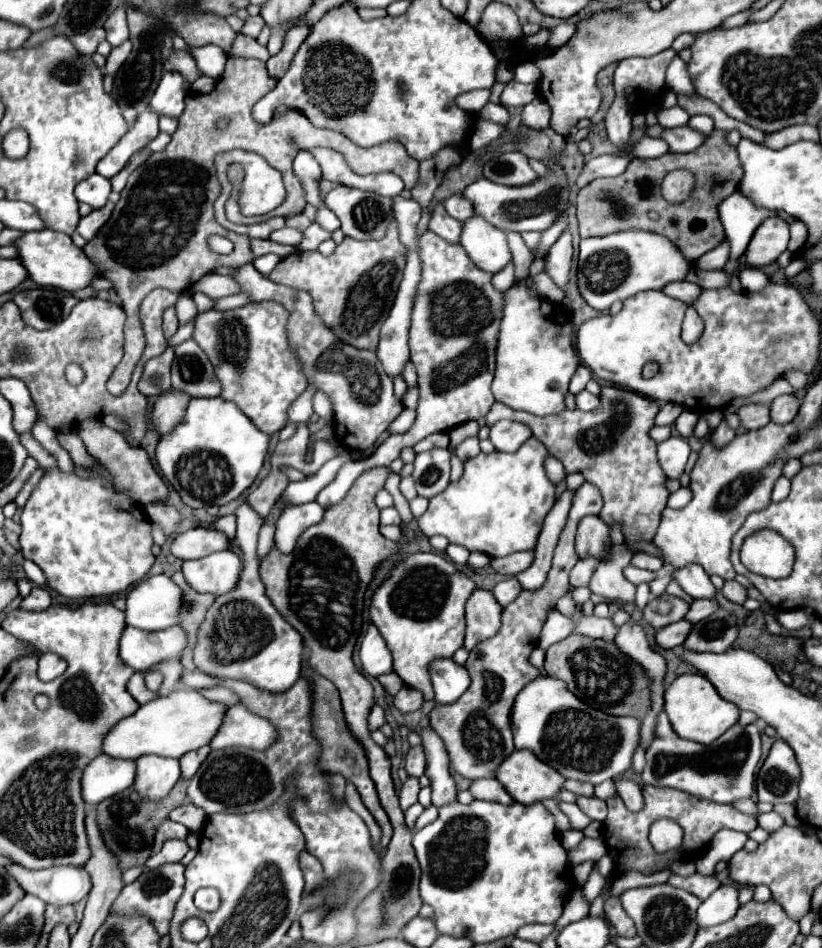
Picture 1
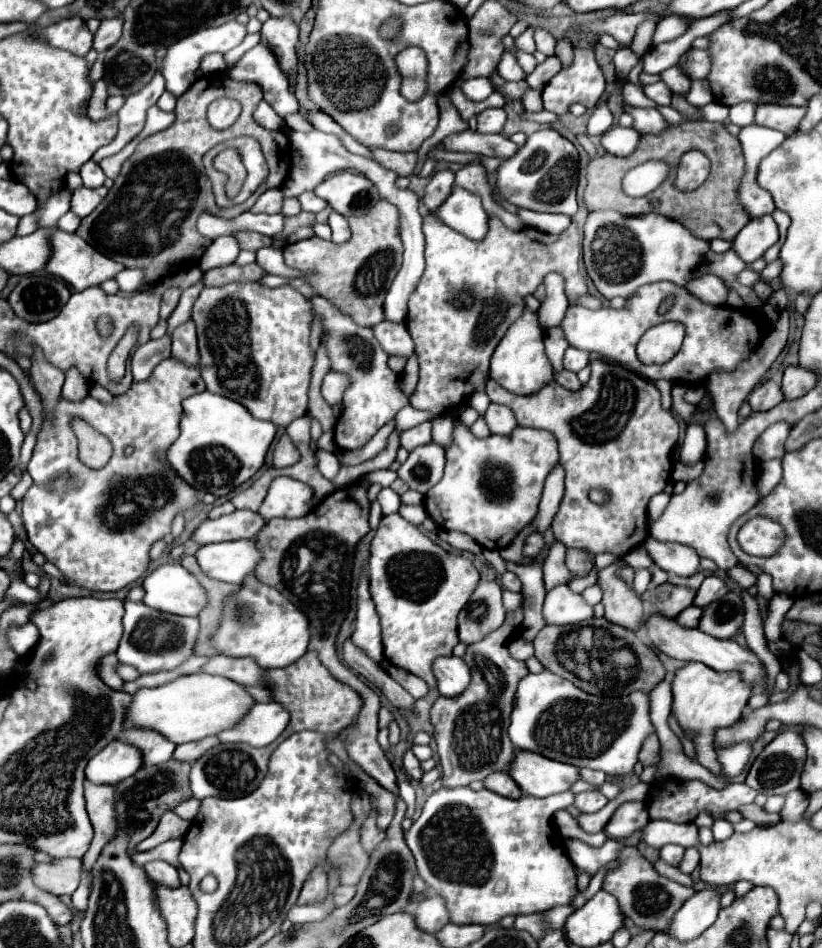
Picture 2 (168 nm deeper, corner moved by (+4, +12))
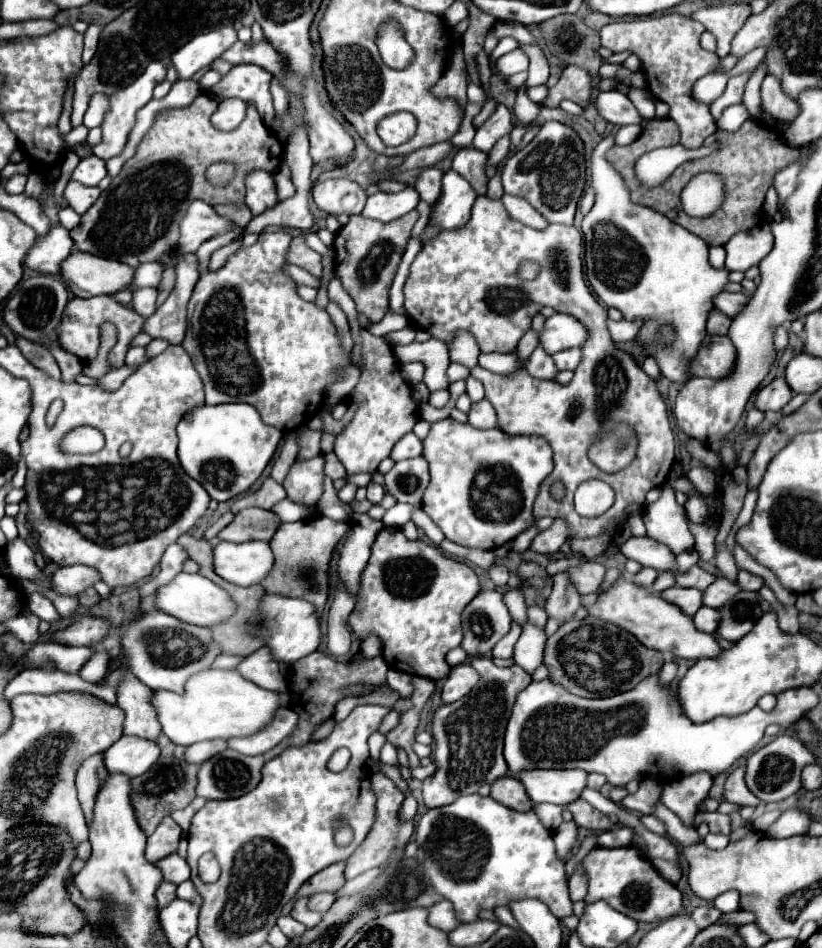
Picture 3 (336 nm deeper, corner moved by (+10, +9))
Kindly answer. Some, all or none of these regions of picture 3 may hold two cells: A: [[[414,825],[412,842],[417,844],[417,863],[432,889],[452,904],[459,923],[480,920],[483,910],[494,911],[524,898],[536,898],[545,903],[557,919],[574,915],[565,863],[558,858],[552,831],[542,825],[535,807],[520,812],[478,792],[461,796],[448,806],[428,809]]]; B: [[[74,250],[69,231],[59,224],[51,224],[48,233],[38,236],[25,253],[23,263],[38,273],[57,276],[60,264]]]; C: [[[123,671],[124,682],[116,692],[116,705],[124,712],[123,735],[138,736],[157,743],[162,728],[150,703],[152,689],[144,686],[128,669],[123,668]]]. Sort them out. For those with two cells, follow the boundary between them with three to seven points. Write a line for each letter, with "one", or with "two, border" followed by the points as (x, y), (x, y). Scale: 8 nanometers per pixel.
A: one
B: one
C: one

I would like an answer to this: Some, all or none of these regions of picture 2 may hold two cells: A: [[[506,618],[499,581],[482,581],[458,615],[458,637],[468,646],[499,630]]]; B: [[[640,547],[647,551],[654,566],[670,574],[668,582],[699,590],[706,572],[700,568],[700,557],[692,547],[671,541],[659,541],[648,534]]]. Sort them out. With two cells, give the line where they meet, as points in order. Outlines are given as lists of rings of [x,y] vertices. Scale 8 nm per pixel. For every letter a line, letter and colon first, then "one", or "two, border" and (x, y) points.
A: one
B: two, border (699, 567), (688, 576), (670, 574)

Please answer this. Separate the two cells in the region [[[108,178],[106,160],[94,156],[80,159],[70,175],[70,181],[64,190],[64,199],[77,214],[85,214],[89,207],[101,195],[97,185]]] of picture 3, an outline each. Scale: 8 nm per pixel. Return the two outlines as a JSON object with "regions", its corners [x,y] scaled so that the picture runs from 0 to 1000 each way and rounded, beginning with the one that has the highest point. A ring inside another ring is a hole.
{"regions":[[[[112,161],[108,166],[97,168],[85,185],[85,191],[94,191],[109,197],[118,197],[124,190],[130,188],[129,169],[114,165]]],[[[84,191],[78,200],[78,210],[94,226],[103,226],[108,218],[117,213],[123,200],[119,197],[102,196],[94,191]]]]}

